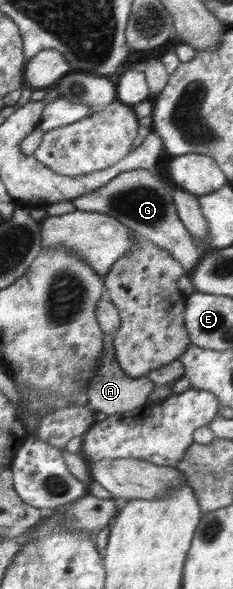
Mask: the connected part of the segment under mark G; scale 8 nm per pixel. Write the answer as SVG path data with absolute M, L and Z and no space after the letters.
M134 169L116 175L106 185L71 202L76 210L103 213L116 218L129 230L168 251L182 264L184 274L190 275L205 253L204 249L198 249L190 232L180 221L172 194L174 186L170 181L165 181L151 169Z

